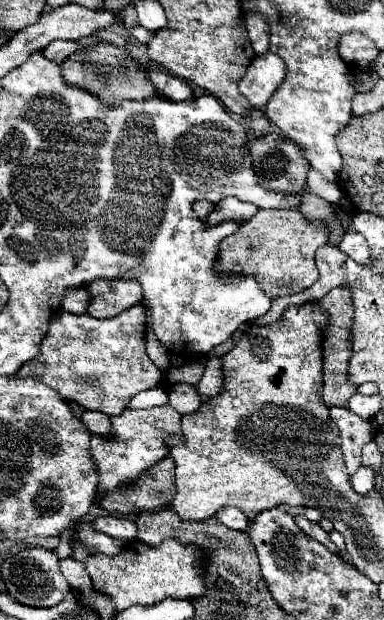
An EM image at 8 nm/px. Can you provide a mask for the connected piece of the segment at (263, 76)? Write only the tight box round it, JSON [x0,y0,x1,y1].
[238,53,285,108]

